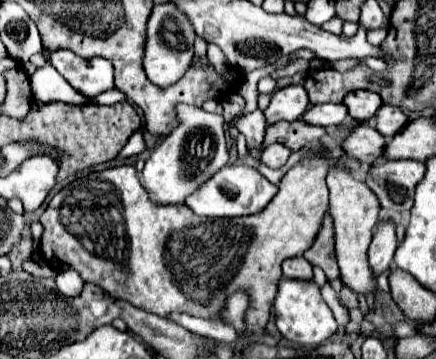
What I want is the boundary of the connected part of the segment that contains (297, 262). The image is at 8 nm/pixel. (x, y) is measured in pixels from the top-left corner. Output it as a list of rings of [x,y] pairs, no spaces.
[[[296,256],[296,258],[288,258],[286,262],[282,262],[282,272],[286,278],[298,278],[298,280],[312,280],[312,264],[302,258],[302,256]]]

